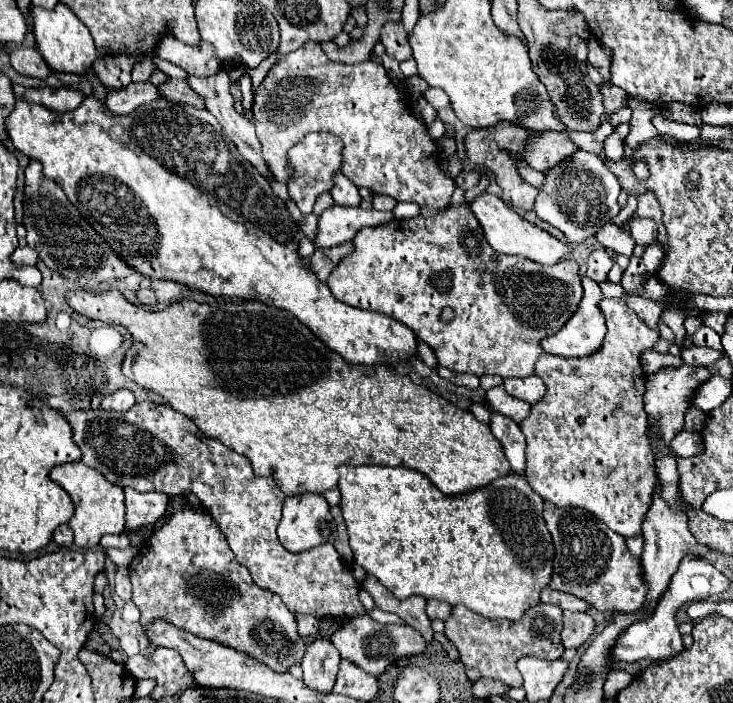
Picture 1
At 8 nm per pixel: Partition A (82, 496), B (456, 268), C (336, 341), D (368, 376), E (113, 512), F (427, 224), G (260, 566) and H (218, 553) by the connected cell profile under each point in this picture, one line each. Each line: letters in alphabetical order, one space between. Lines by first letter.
A E
B F
C
D
G
H

